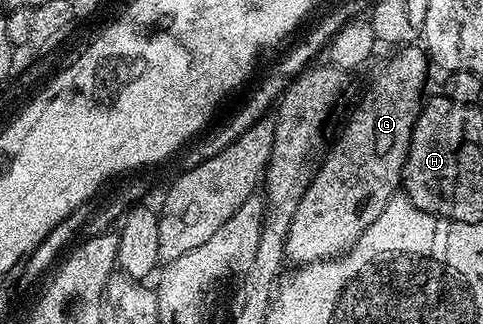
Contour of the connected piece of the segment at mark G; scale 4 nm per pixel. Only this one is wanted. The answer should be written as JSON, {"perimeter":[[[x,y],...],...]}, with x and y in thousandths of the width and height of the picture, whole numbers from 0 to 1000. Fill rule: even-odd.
{"perimeter":[[[839,139],[828,148],[830,157],[797,210],[789,219],[789,235],[772,256],[772,272],[764,281],[764,296],[749,312],[739,346],[725,367],[723,383],[706,404],[706,420],[698,429],[698,444],[681,466],[681,481],[665,503],[665,519],[646,531],[644,549],[634,574],[631,590],[623,599],[619,633],[611,645],[605,682],[598,685],[598,716],[590,735],[590,799],[607,809],[607,818],[629,818],[636,812],[671,812],[675,806],[704,802],[712,787],[729,769],[735,744],[743,744],[743,731],[752,731],[752,719],[760,707],[760,694],[768,694],[768,682],[776,682],[776,670],[785,670],[785,657],[793,657],[793,645],[801,645],[801,620],[810,620],[816,602],[824,599],[830,577],[830,528],[839,519],[839,488],[847,469],[847,438],[851,435],[851,410],[855,389],[863,370],[863,352],[876,327],[876,290],[872,278],[880,269],[880,228],[892,219],[892,194],[884,179],[878,154],[863,139]]]}

